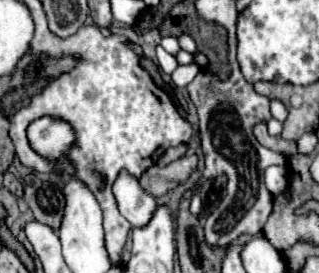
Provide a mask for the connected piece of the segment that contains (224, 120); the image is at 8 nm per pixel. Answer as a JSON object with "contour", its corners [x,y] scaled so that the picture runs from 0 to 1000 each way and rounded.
{"contour":[[[740,216],[715,289],[690,289],[677,267],[633,253],[583,326],[627,429],[627,516],[646,597],[639,648],[715,648],[708,722],[639,824],[646,890],[665,905],[702,905],[752,861],[784,861],[790,839],[828,832],[840,788],[853,780],[853,714],[828,678],[828,626],[846,604],[897,604],[897,582],[878,560],[821,538],[790,495],[790,465],[803,451],[853,429],[846,370],[809,348],[796,319],[765,297]]]}

